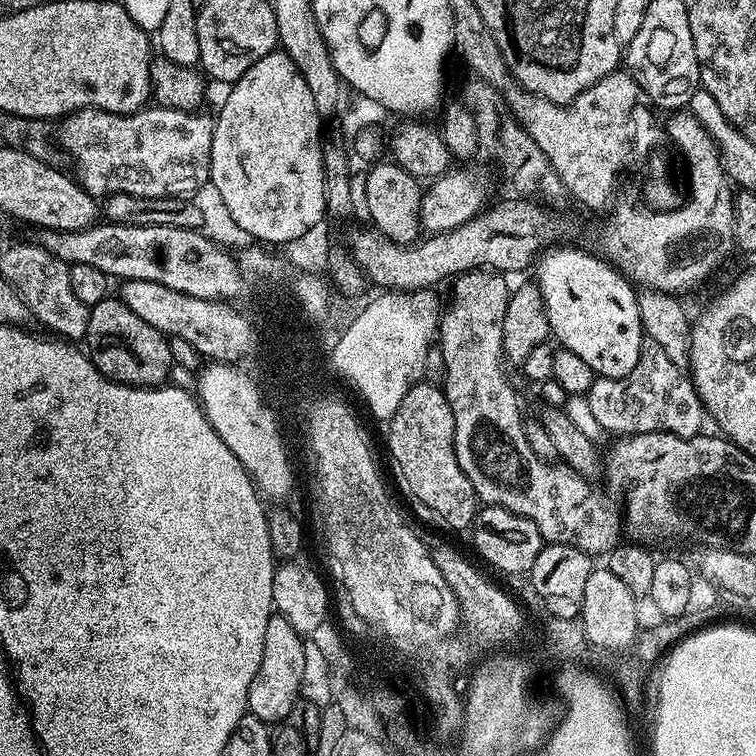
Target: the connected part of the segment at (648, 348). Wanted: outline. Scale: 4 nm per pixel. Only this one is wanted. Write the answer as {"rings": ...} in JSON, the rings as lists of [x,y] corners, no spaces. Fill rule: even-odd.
{"rings":[[[649,338],[640,345],[638,366],[634,366],[630,374],[622,378],[610,378],[609,376],[597,378],[590,386],[587,397],[594,418],[598,418],[598,426],[602,426],[605,433],[608,434],[617,432],[617,437],[620,438],[651,432],[669,432],[675,436],[698,436],[701,435],[703,428],[700,427],[703,426],[704,420],[706,424],[704,405],[701,404],[700,396],[696,393],[695,384],[691,379],[686,378],[685,369],[674,366],[658,342]]]}

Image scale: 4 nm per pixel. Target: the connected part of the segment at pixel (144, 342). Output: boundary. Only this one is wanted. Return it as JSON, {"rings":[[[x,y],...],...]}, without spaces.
{"rings":[[[109,298],[91,305],[84,340],[86,341],[86,351],[92,357],[92,365],[108,380],[116,380],[120,384],[130,384],[134,388],[151,388],[163,385],[169,379],[169,372],[173,364],[168,345],[169,337],[154,330],[154,326],[150,326],[150,322],[138,318],[138,314],[134,314],[134,310],[130,310],[130,306],[126,306],[119,298]]]}

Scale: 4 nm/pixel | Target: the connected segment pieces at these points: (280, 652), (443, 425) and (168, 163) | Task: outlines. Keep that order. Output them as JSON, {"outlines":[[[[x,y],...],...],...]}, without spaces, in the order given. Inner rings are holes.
{"outlines":[[[[274,614],[270,622],[266,622],[266,638],[262,646],[262,666],[258,666],[258,674],[254,674],[254,682],[250,682],[248,695],[248,712],[269,726],[275,726],[294,710],[301,699],[300,687],[302,674],[310,667],[310,658],[304,649],[305,637],[286,618]]],[[[421,382],[412,384],[406,390],[406,398],[402,398],[402,406],[387,421],[388,452],[392,455],[392,472],[396,475],[396,484],[400,492],[416,508],[424,511],[428,520],[436,524],[445,524],[448,528],[471,529],[478,511],[478,501],[474,486],[470,486],[470,478],[458,466],[456,447],[454,446],[454,414],[450,410],[450,402],[444,397],[443,387],[435,383]]],[[[145,106],[138,112],[121,114],[103,112],[100,108],[82,108],[72,129],[68,132],[68,144],[79,164],[79,183],[91,196],[107,197],[114,192],[125,192],[135,196],[182,196],[196,194],[203,184],[210,180],[210,150],[212,149],[212,124],[204,116],[193,114],[181,108]]]]}

